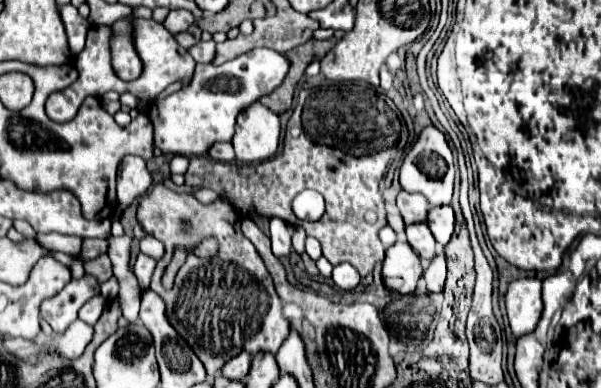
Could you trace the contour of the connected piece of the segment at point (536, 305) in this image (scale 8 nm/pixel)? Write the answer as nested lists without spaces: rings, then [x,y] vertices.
[[[525,277],[525,279],[511,281],[505,293],[505,307],[515,337],[533,331],[543,311],[541,279]]]

